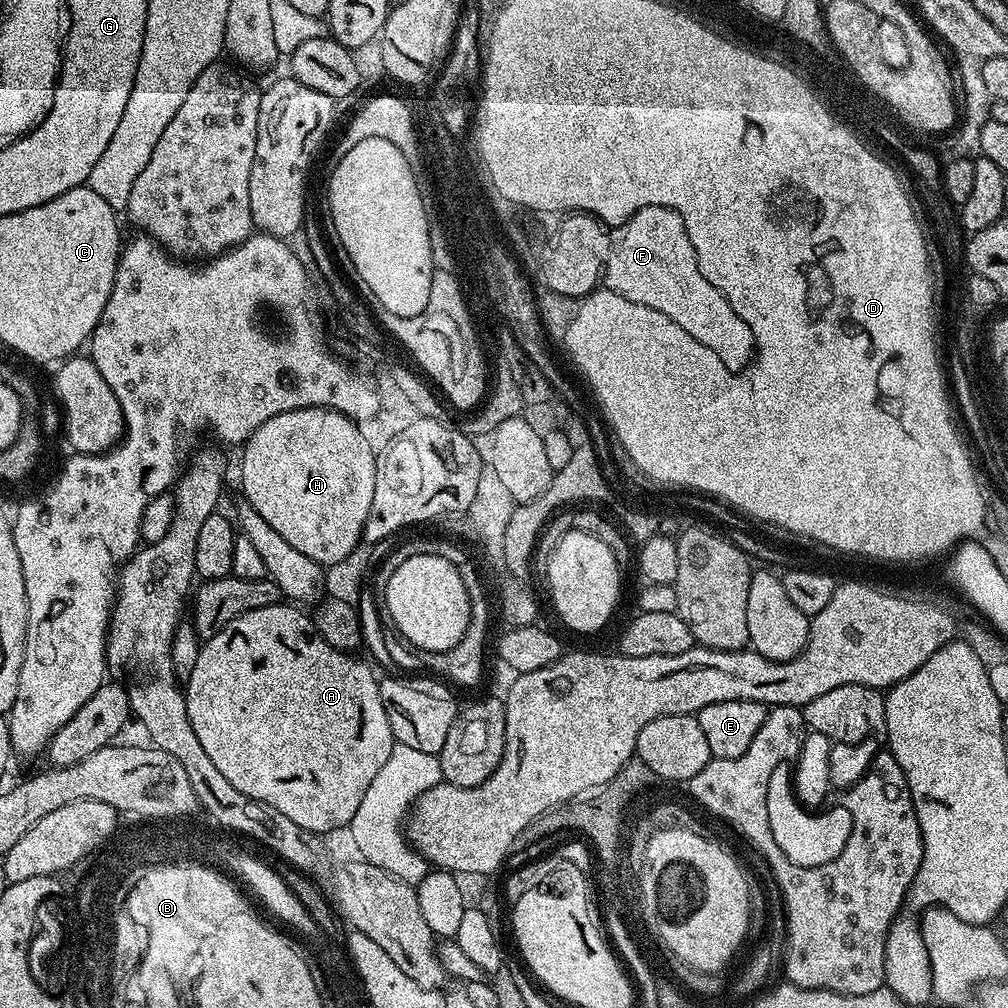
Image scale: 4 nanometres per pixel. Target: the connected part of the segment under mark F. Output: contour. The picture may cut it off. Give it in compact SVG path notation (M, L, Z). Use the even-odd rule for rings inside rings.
M648 204L639 208L626 223L613 227L610 235L609 258L602 275L607 291L635 304L650 306L650 310L658 310L670 322L678 322L690 338L714 350L731 372L740 373L748 367L755 347L750 326L742 322L728 299L702 278L686 226L674 209Z

